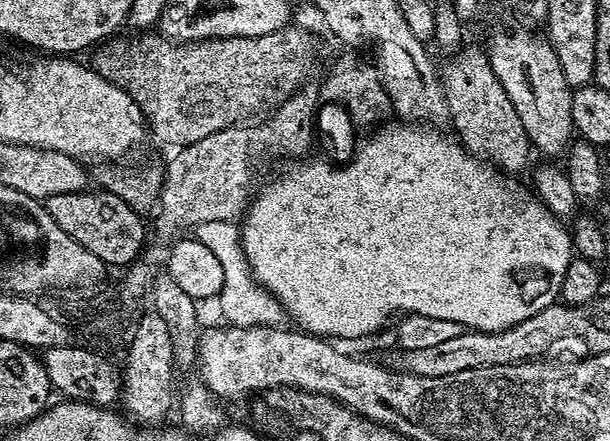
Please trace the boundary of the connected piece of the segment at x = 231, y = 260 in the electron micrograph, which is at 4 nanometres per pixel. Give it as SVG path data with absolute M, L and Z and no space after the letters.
M205 222L193 230L193 238L215 255L223 269L223 286L217 297L219 310L228 325L237 327L280 327L286 321L284 308L254 279L241 246L240 227L234 222Z

